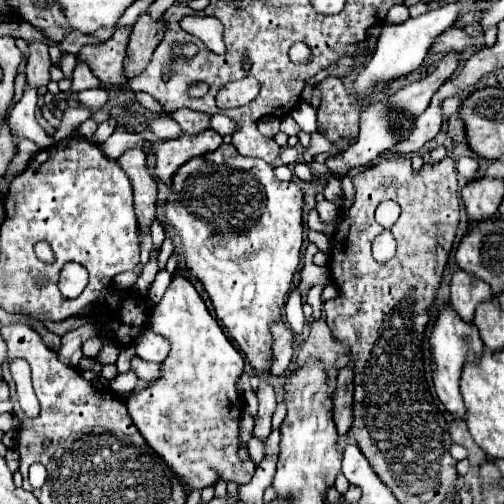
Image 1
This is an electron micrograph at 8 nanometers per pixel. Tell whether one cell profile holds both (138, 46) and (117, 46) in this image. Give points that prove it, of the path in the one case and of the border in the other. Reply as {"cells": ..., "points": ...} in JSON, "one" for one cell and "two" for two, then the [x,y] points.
{"cells":"two","points":[[126,81],[126,74],[124,73],[124,63],[131,29]]}

